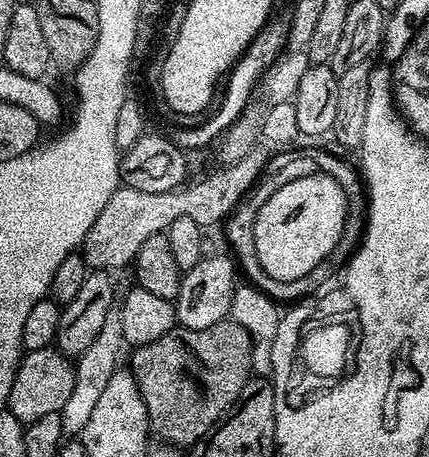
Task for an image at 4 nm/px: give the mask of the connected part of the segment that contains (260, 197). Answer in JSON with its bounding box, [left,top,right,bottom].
[222,153,321,303]

